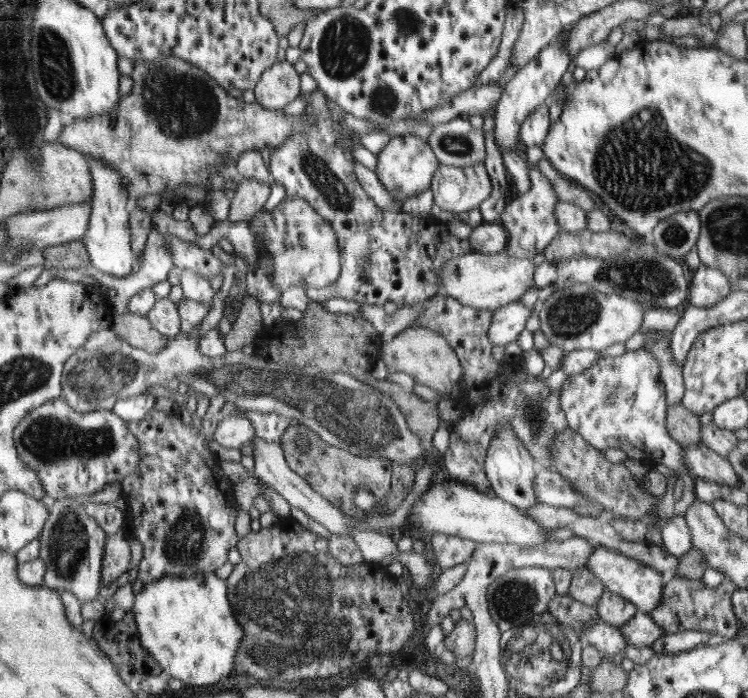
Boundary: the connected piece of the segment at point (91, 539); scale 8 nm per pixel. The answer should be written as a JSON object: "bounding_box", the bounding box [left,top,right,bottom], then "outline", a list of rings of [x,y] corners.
{"bounding_box":[39,496,105,604],"outline":[[[61,496],[61,498],[56,499],[39,539],[41,545],[40,559],[46,564],[43,586],[58,590],[58,594],[62,594],[62,591],[68,590],[74,593],[74,597],[80,600],[81,604],[90,600],[98,600],[98,590],[100,590],[100,562],[102,562],[102,554],[105,554],[105,530],[101,526],[98,526],[94,517],[86,513],[86,507],[83,506],[85,503],[84,498],[72,497],[70,499],[68,496]]]}

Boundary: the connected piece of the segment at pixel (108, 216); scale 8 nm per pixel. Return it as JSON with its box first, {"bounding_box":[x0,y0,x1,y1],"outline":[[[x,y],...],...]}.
{"bounding_box":[83,155,132,277],"outline":[[[90,155],[86,156],[90,161],[89,170],[93,170],[93,196],[92,211],[90,211],[90,222],[86,234],[83,236],[86,252],[90,257],[90,264],[98,270],[114,277],[126,277],[132,272],[132,250],[130,250],[130,228],[128,228],[128,194],[122,187],[120,178],[123,176],[110,167],[108,163],[96,159]]]}

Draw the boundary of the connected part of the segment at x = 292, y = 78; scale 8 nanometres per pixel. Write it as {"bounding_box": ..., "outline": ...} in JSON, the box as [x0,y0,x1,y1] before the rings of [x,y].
{"bounding_box":[254,61,302,110],"outline":[[[277,61],[272,68],[266,69],[261,75],[257,86],[254,88],[255,102],[260,103],[263,107],[270,110],[283,109],[287,104],[290,104],[302,92],[300,91],[300,75],[295,70],[295,66],[287,61]]]}

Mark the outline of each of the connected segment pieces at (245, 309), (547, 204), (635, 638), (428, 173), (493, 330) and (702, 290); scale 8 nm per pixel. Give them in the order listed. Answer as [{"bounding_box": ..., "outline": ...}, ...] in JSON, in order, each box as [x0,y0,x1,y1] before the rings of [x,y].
[{"bounding_box":[223,296,263,351],"outline":[[[246,296],[241,300],[241,310],[232,330],[223,338],[227,351],[240,351],[253,343],[263,323],[260,315],[260,303],[256,297]]]},{"bounding_box":[497,165,561,259],"outline":[[[532,165],[529,169],[530,191],[519,194],[504,207],[497,221],[502,224],[502,228],[508,232],[506,241],[507,256],[514,259],[535,259],[545,256],[547,246],[559,234],[561,227],[558,226],[556,208],[558,206],[558,194],[554,192],[554,186],[548,182],[546,176],[540,174],[537,165]]]},{"bounding_box":[620,611,664,647],"outline":[[[637,611],[630,621],[620,627],[620,632],[628,645],[638,647],[650,647],[654,641],[664,635],[662,628],[644,611]]]},{"bounding_box":[376,135,440,205],"outline":[[[414,135],[392,136],[388,144],[377,154],[376,174],[382,186],[388,190],[394,200],[404,205],[404,200],[410,196],[418,196],[420,192],[431,188],[433,176],[440,166],[440,160],[434,154],[430,144]]]},{"bounding_box":[489,302,538,347],"outline":[[[512,302],[493,312],[492,325],[489,327],[489,342],[492,347],[506,347],[510,342],[517,341],[525,329],[526,321],[531,312],[538,307],[528,309],[519,302]]]},{"bounding_box":[687,264,731,308],"outline":[[[704,264],[691,273],[688,282],[687,301],[696,308],[710,308],[731,294],[726,276]]]}]

